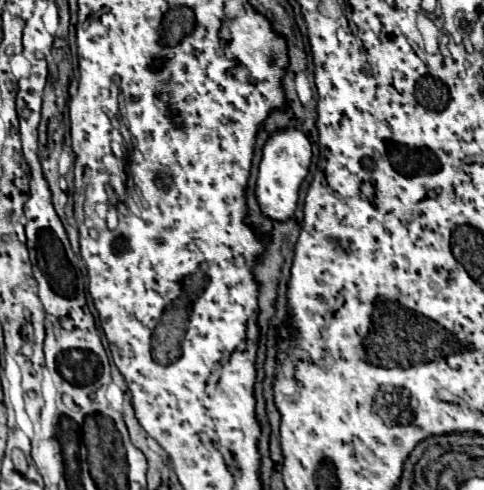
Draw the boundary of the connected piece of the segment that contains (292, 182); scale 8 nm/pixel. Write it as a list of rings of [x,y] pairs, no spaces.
[[[282,128],[270,134],[270,138],[262,148],[258,180],[254,188],[258,206],[264,218],[284,222],[294,214],[296,202],[298,202],[298,188],[308,174],[310,160],[312,160],[312,146],[310,146],[310,140],[304,136],[304,132],[296,128]]]

